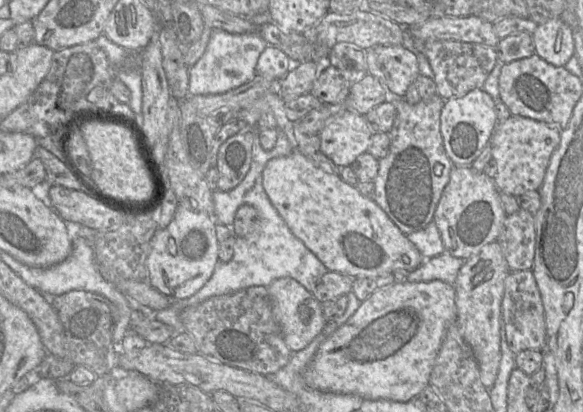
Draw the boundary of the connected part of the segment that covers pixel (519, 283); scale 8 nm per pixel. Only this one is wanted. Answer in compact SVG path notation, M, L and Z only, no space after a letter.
M532 270L510 272L504 283L501 305L506 341L513 354L527 349L546 350L547 334L544 307Z

